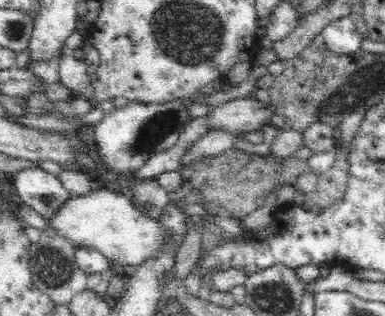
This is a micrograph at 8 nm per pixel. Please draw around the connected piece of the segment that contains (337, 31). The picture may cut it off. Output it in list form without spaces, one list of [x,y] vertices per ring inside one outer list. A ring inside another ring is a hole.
[[[350,16],[329,22],[320,33],[327,48],[338,55],[354,53],[358,50],[359,43],[367,39],[367,34],[363,32],[363,28]],[[363,34],[366,39],[361,39]]]

